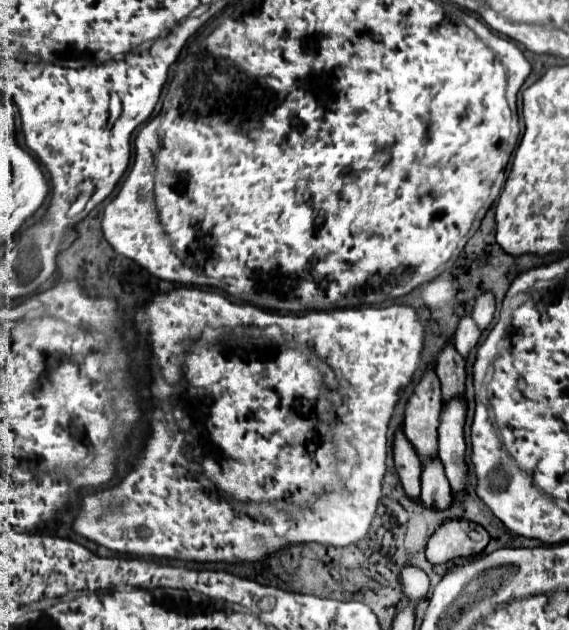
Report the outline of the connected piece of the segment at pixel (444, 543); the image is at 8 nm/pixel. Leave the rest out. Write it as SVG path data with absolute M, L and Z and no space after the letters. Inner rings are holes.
M447 518L427 540L427 560L433 564L443 564L459 556L479 554L489 542L489 534L483 526L469 522L465 518ZM467 530L479 530L483 534L481 542L473 542Z

